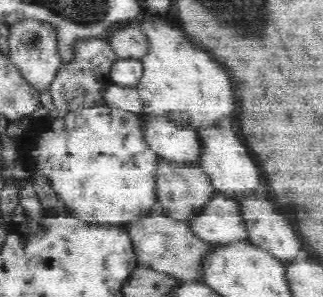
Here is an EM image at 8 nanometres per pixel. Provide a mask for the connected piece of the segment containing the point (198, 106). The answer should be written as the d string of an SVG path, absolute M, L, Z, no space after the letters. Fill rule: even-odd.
M148 16L138 25L149 33L150 42L153 42L149 54L141 60L144 65L142 78L134 86L145 117L166 119L172 124L201 131L218 127L222 118L236 116L234 110L238 108L238 100L234 86L220 64L190 43L180 28L156 20L148 22Z

